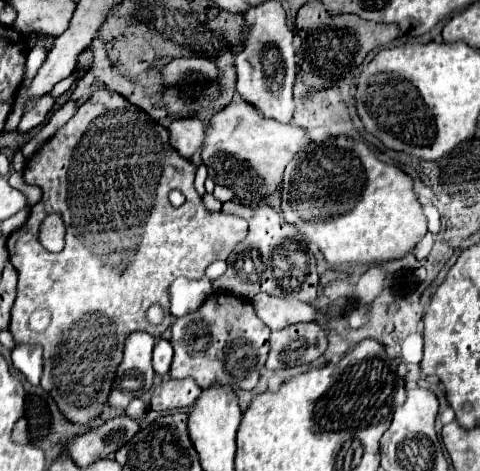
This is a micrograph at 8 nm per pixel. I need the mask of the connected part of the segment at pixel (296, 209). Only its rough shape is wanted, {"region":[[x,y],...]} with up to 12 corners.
{"region":[[362,141],[300,151],[282,215],[330,265],[428,233],[412,177]]}

